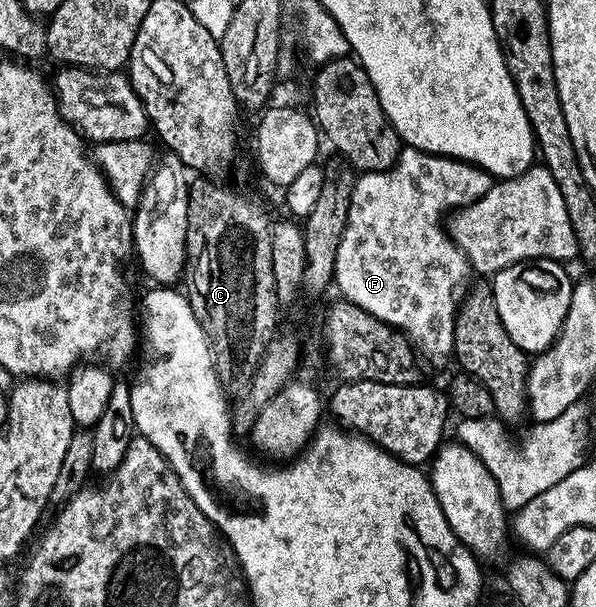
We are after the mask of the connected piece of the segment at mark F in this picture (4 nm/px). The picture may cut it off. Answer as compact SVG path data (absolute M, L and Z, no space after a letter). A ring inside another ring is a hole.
M405 146L394 166L375 179L388 211L350 211L338 245L334 287L345 300L403 333L434 366L444 367L453 354L458 296L470 271L464 265L408 267L408 239L442 237L445 216L481 199L491 189L493 176L474 163Z

